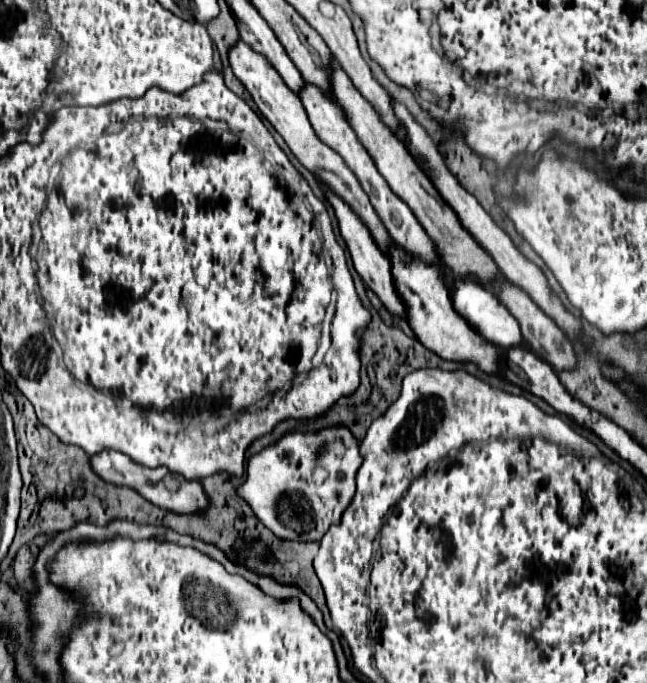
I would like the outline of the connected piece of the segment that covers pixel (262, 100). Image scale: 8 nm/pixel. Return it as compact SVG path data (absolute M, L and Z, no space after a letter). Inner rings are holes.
M237 41L231 49L229 49L229 63L231 69L235 73L235 77L249 89L249 93L253 95L257 107L261 109L261 113L273 123L273 127L279 131L279 135L285 139L285 143L289 145L289 149L293 151L293 155L323 183L327 183L337 195L341 195L361 217L361 221L369 227L375 243L379 245L379 249L383 253L387 253L391 237L385 231L381 219L377 217L377 213L373 211L373 205L369 203L369 197L365 195L359 179L353 175L353 171L349 171L349 167L345 167L345 161L341 159L341 155L337 155L337 151L333 151L331 147L327 147L325 143L319 141L319 137L315 135L307 115L305 115L305 107L299 99L297 93L289 91L289 87L285 87L281 75L277 73L275 67L271 67L271 63L265 59L265 55L253 51L245 41Z

